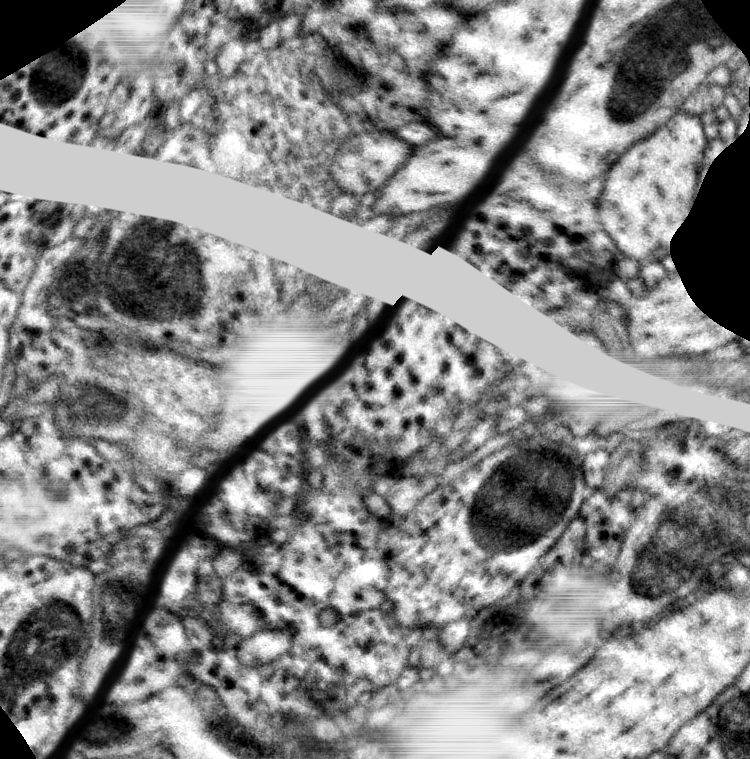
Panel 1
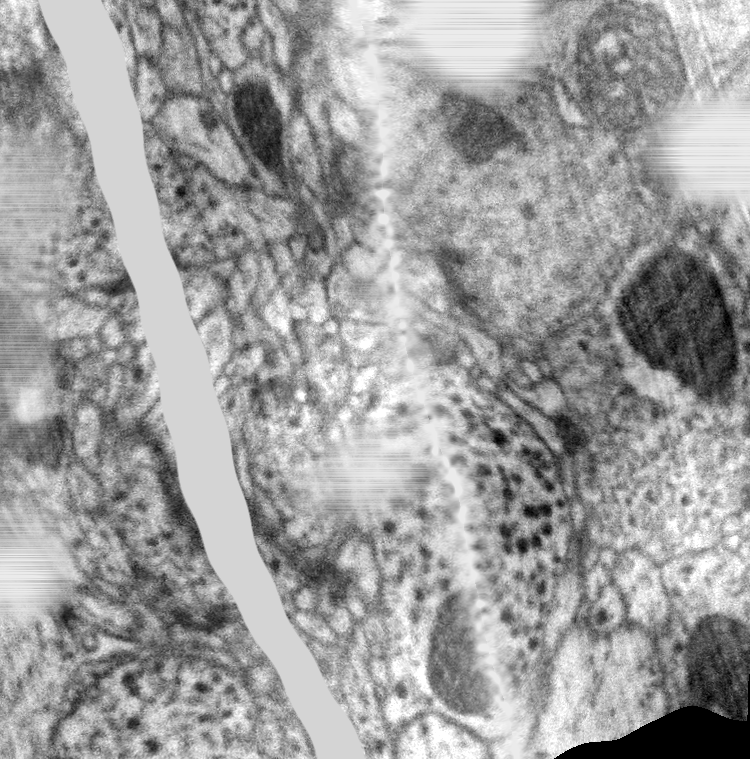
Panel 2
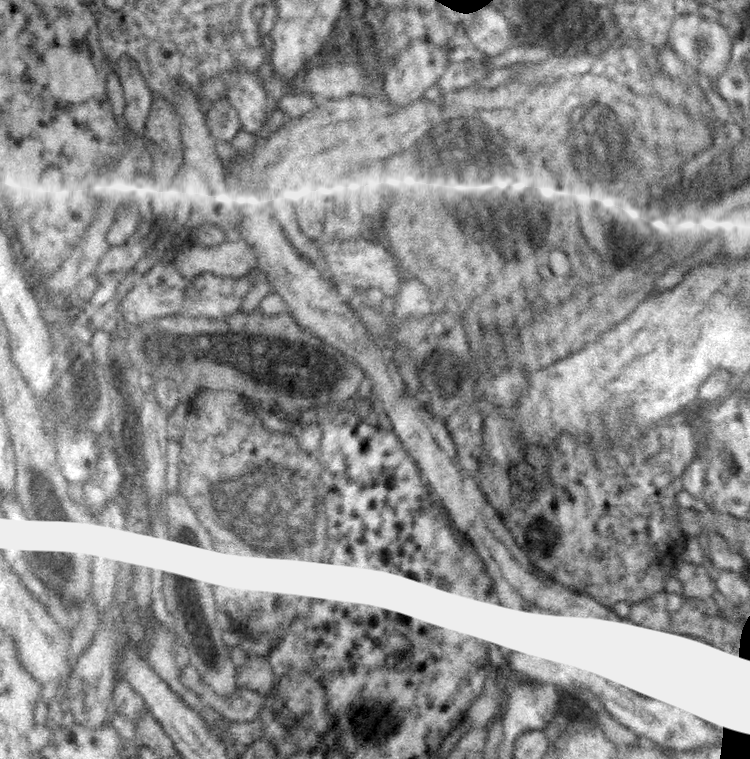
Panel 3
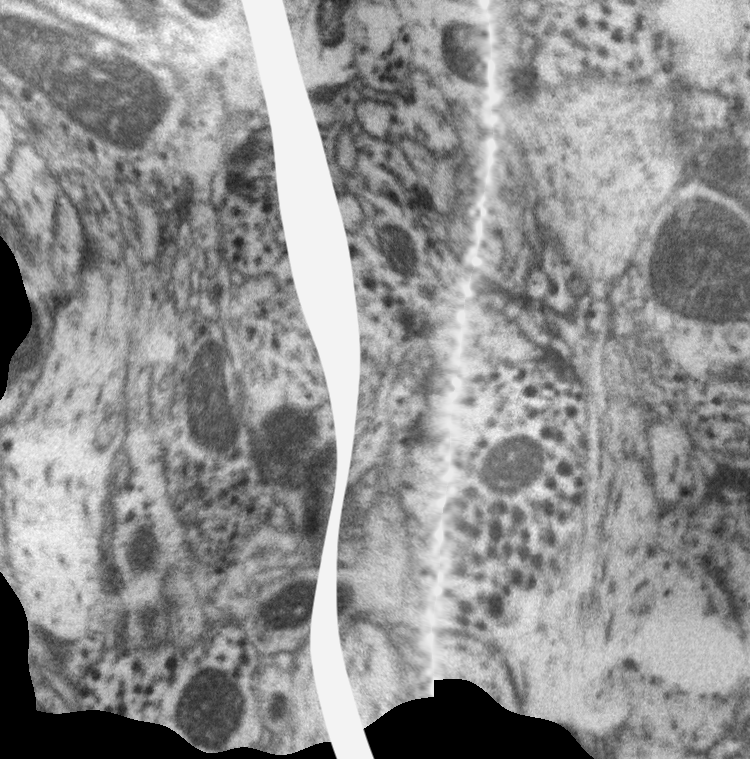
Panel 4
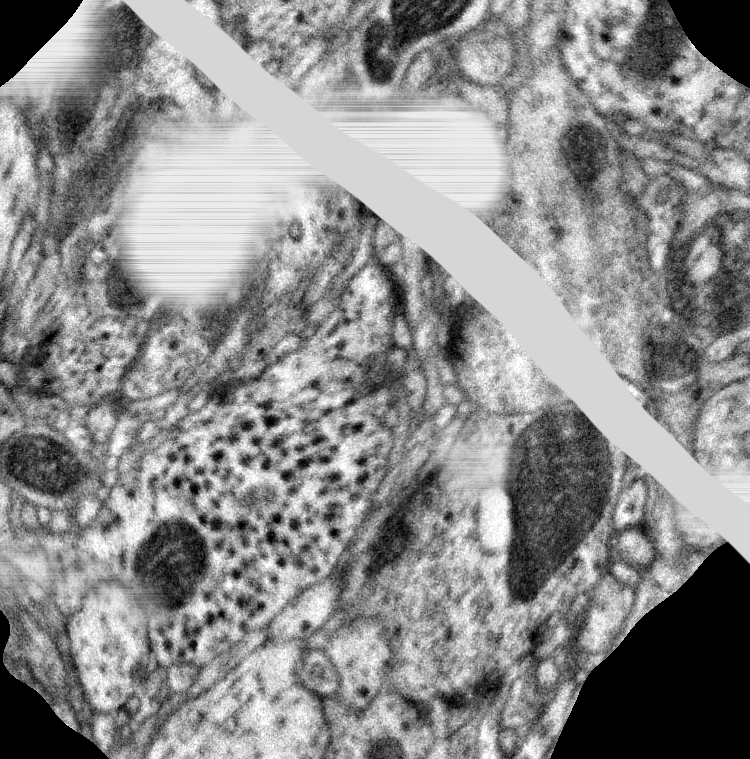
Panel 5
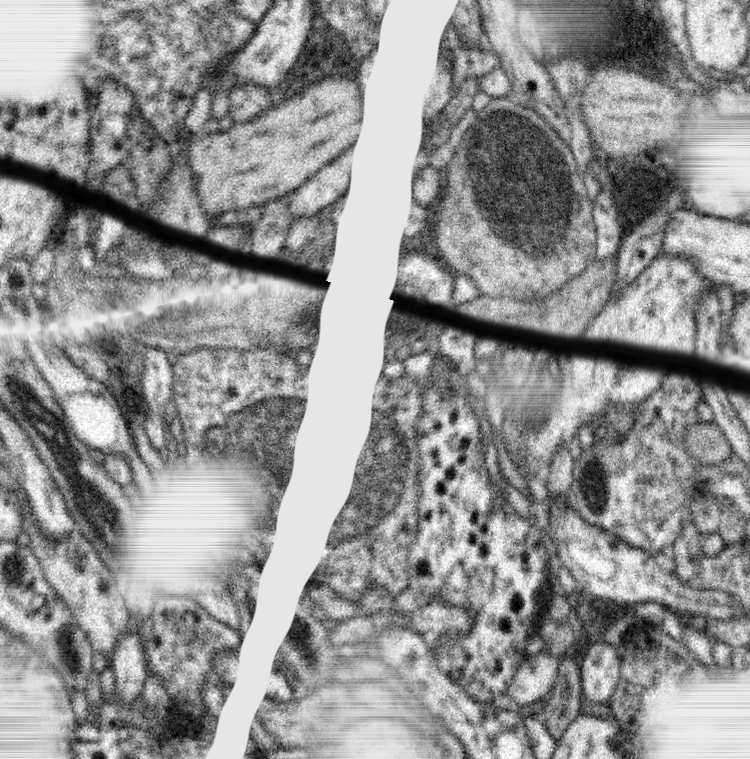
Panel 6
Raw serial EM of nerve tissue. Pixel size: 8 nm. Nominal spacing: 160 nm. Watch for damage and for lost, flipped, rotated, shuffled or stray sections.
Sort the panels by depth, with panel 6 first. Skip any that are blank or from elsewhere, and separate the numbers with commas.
6, 3, 2, 5, 4, 1

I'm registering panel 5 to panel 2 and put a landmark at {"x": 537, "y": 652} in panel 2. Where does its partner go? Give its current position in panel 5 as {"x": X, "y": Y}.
{"x": 226, "y": 651}

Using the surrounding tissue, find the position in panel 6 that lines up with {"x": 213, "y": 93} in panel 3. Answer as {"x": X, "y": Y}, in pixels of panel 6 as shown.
{"x": 202, "y": 79}

